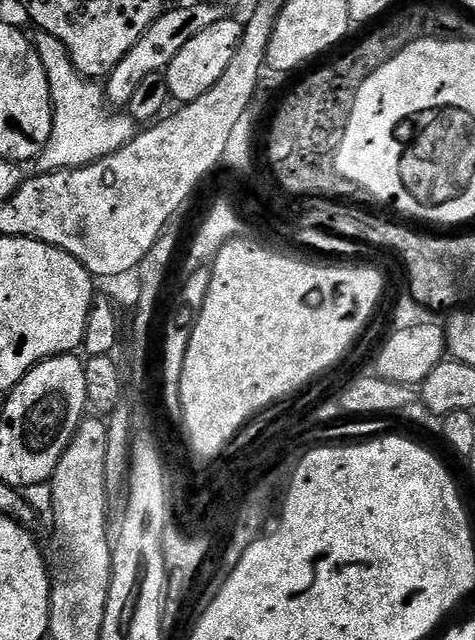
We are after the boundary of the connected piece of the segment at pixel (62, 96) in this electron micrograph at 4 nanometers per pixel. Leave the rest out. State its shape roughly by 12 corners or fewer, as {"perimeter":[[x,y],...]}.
{"perimeter":[[39,30],[52,99],[39,171],[81,168],[129,141],[105,89]]}

